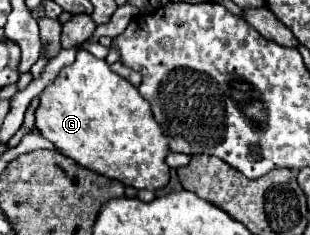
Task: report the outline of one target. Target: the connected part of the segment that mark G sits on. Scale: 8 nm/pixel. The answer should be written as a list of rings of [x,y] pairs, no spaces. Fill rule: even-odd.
[[[80,50],[74,64],[62,68],[54,84],[46,86],[40,94],[40,104],[36,108],[36,126],[44,138],[48,138],[64,156],[70,156],[84,168],[102,174],[112,180],[120,180],[136,190],[160,190],[170,182],[170,168],[166,164],[168,140],[162,128],[156,124],[150,104],[140,96],[128,80],[110,70],[106,60],[98,60],[86,50]]]

